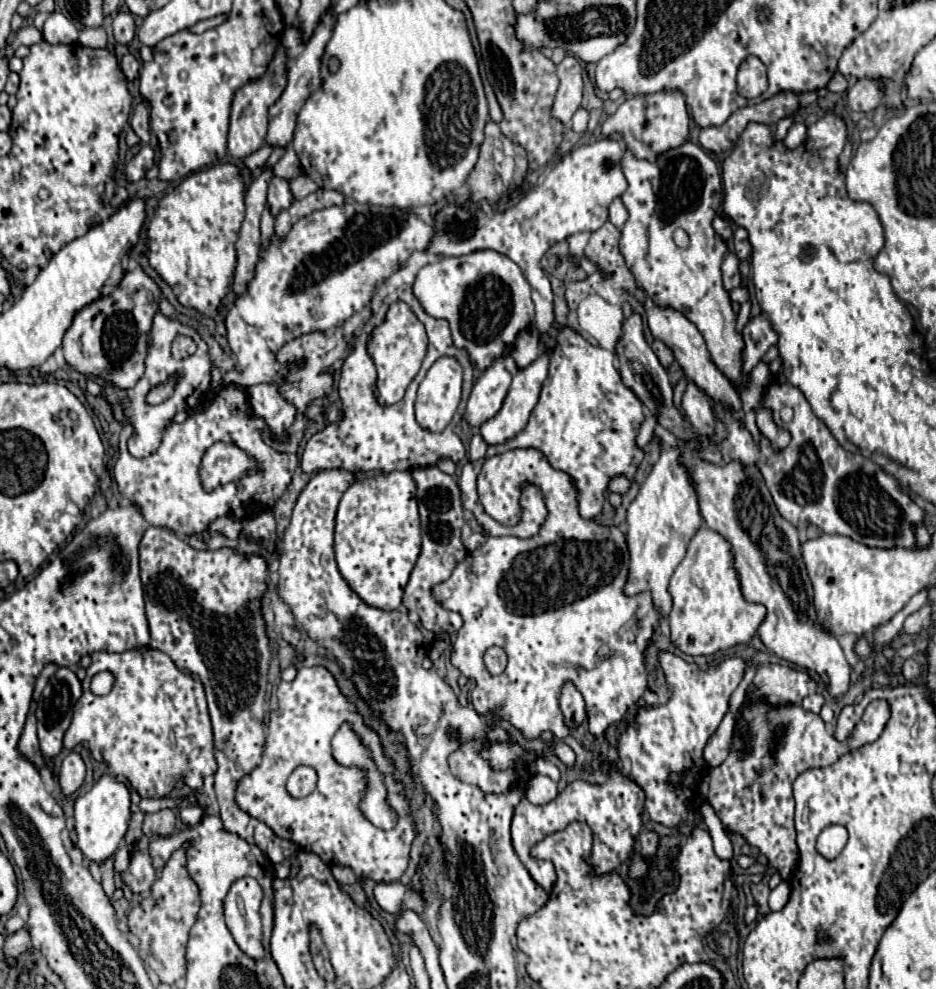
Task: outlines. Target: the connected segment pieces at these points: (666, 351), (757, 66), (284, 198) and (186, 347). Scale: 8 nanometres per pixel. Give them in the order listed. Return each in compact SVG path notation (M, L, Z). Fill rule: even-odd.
M653 341L653 351L655 351L655 355L659 357L659 361L661 361L661 365L663 367L669 367L673 361L675 361L675 355L671 353L671 349L663 343L663 341Z
M749 57L741 65L739 75L737 75L737 89L747 99L755 99L767 89L765 65L757 57Z
M273 177L269 181L269 205L271 205L271 213L277 215L281 209L289 207L293 203L293 195L289 191L289 183L285 179Z
M179 335L179 337L173 341L173 357L175 357L175 359L185 359L185 357L189 357L191 353L195 353L195 341L191 341L189 337Z

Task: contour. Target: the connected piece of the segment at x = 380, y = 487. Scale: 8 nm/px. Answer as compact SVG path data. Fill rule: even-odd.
M391 471L355 481L341 497L337 519L335 519L335 559L339 573L347 585L371 607L383 611L395 611L401 605L403 589L411 577L411 569L419 557L421 533L419 533L419 511L415 501L415 481L409 471Z

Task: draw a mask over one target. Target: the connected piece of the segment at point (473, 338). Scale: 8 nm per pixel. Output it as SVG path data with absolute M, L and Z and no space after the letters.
M475 251L463 257L447 257L439 263L425 265L413 283L413 295L421 303L427 315L435 319L449 321L453 345L457 349L465 349L471 357L471 363L483 371L495 357L501 357L509 351L509 347L515 343L517 333L527 329L535 317L533 301L531 301L531 285L527 283L525 275L521 273L519 265L515 265L509 257L495 253L495 251Z

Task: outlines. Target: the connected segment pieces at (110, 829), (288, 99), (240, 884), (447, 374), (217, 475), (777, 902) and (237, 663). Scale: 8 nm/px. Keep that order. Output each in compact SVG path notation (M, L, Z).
M103 775L91 791L87 791L83 797L77 797L75 801L75 833L77 841L75 847L83 853L83 857L89 863L105 863L119 847L121 839L125 837L127 825L129 825L129 789L123 783L113 781L113 777Z
M325 13L323 15L323 21L321 25L315 29L313 37L303 43L301 41L301 35L295 27L289 27L285 31L285 37L283 37L283 45L287 47L287 87L283 91L283 95L279 97L279 101L269 109L269 131L267 131L267 137L265 137L265 145L269 147L287 147L291 141L293 141L293 135L295 135L295 121L297 121L297 115L299 115L299 109L305 105L307 97L319 89L321 85L321 79L319 79L319 67L321 67L321 57L323 57L323 51L325 51L325 45L331 37L331 15Z
M253 877L237 879L225 897L225 921L235 943L249 957L263 957L260 916L263 891Z
M441 357L425 375L417 391L417 423L427 431L443 431L459 405L461 365L451 357Z
M215 443L207 449L201 461L201 477L205 489L215 489L221 483L235 481L255 467L255 461L249 459L239 447L227 443Z
M787 881L779 883L779 885L771 891L771 895L769 895L769 907L771 907L771 911L783 909L783 905L787 905L787 897L789 897L789 895L791 895L789 883L787 883Z
M149 527L145 531L139 545L139 555L147 619L151 629L149 647L167 653L181 671L189 671L189 667L193 667L191 673L197 675L205 685L209 715L215 733L215 761L219 765L215 771L215 797L221 807L223 827L229 833L237 833L247 843L257 845L273 863L281 863L283 859L297 853L297 845L287 839L275 837L275 833L265 823L243 813L235 803L235 783L239 777L253 771L261 763L265 743L263 697L267 689L267 669L271 651L259 607L267 587L267 563L265 559L255 555L237 555L227 547L219 551L195 551L191 545L187 545L183 539L179 539L165 527Z

